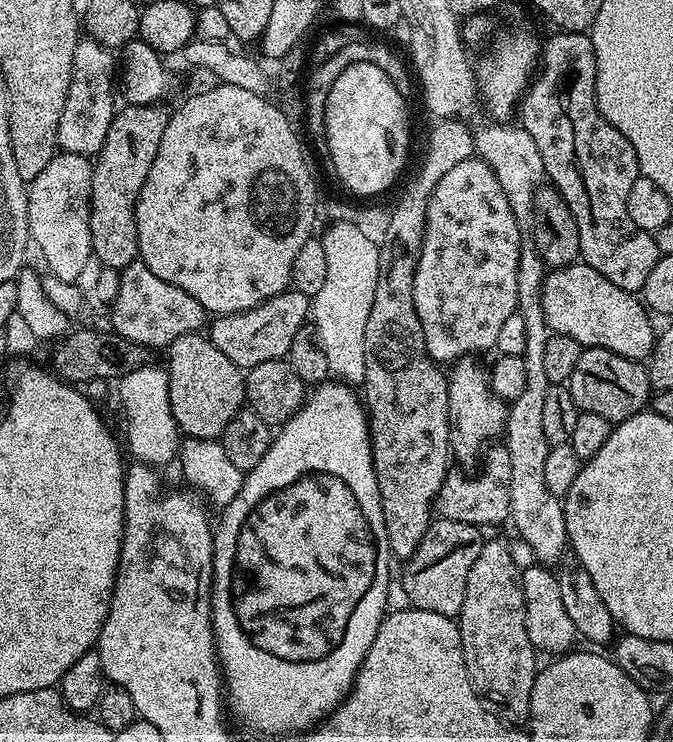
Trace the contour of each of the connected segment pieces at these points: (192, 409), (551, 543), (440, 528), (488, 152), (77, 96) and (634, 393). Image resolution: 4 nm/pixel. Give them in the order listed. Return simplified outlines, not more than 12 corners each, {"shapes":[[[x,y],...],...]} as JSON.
{"shapes":[[[207,335],[166,349],[170,410],[216,440],[245,407],[245,373]],[[521,247],[518,311],[526,387],[508,404],[510,524],[540,566],[569,547],[561,497],[546,490],[542,430],[550,329],[546,266]],[[433,519],[403,565],[411,607],[459,617],[486,539]],[[487,122],[474,152],[494,170],[522,226],[545,183],[542,154],[523,126]],[[87,38],[76,43],[58,118],[60,152],[92,158],[118,103],[118,60]],[[584,348],[566,386],[581,412],[613,422],[654,392],[641,361]]]}

